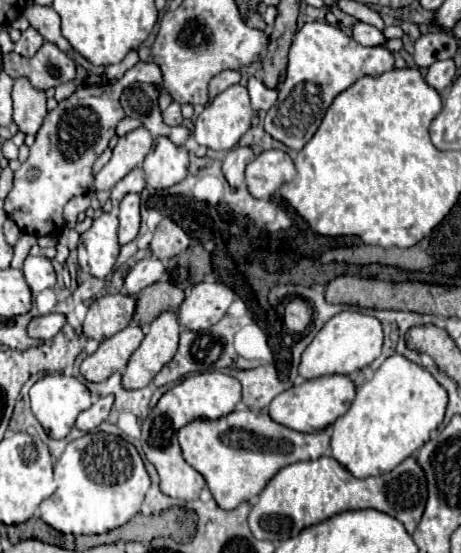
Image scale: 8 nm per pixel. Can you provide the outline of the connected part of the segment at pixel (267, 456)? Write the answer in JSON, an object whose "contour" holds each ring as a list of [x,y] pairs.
{"contour":[[[248,407],[236,409],[216,421],[196,419],[180,429],[178,439],[184,459],[206,479],[198,499],[202,503],[214,501],[224,511],[236,509],[240,503],[248,503],[252,511],[252,507],[258,503],[256,495],[282,467],[298,461],[318,459],[330,451],[328,431],[300,433],[272,421],[266,411],[252,411]]]}

